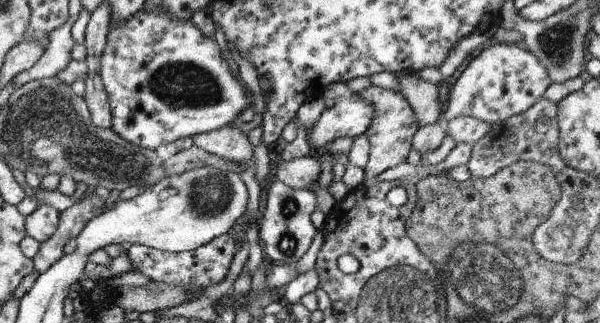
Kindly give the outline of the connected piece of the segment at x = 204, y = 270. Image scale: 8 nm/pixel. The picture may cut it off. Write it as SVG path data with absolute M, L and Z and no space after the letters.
M228 233L213 238L209 243L191 251L169 253L157 251L146 245L131 244L127 248L133 270L145 274L151 282L164 283L170 286L186 287L196 285L205 289L211 284L218 284L226 276L232 256L237 251L237 245Z

